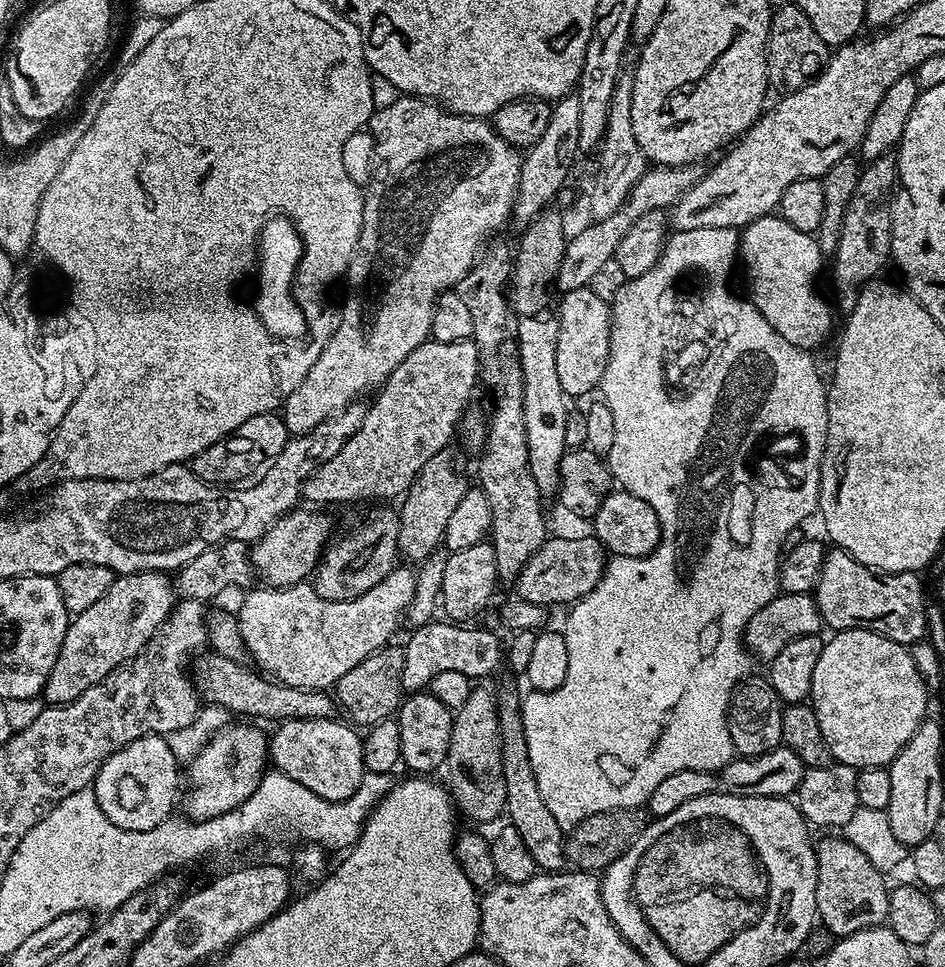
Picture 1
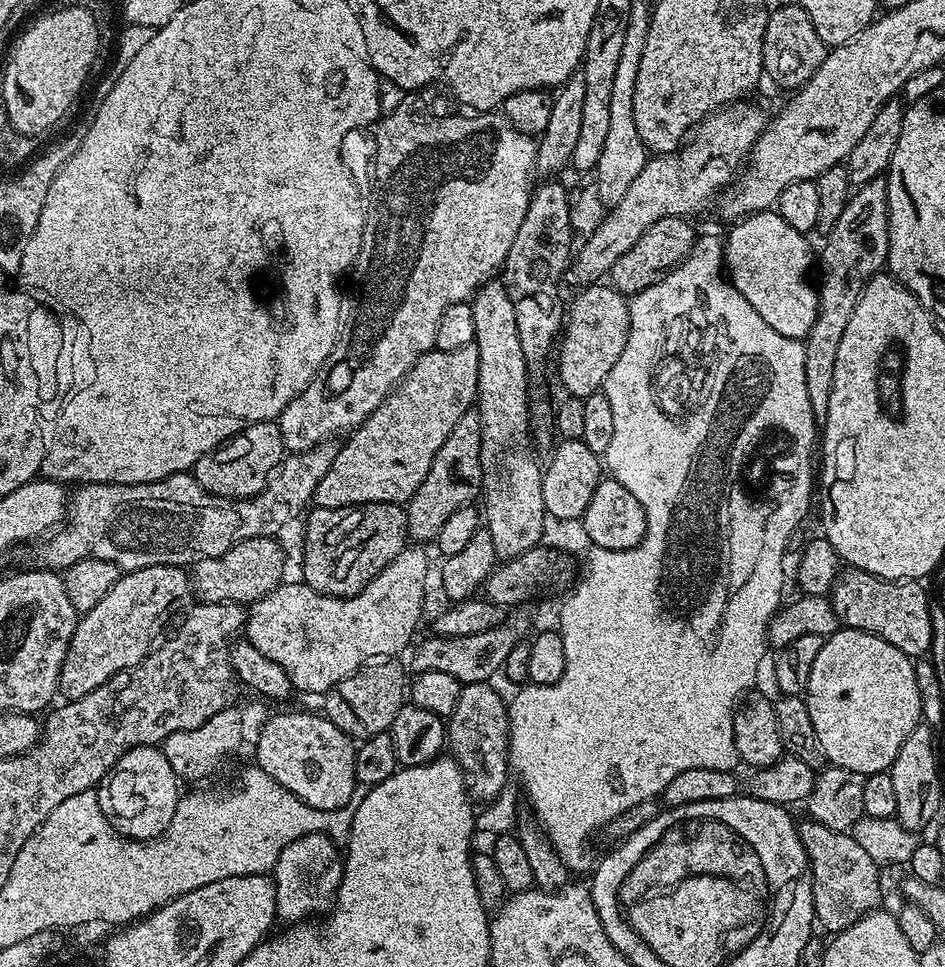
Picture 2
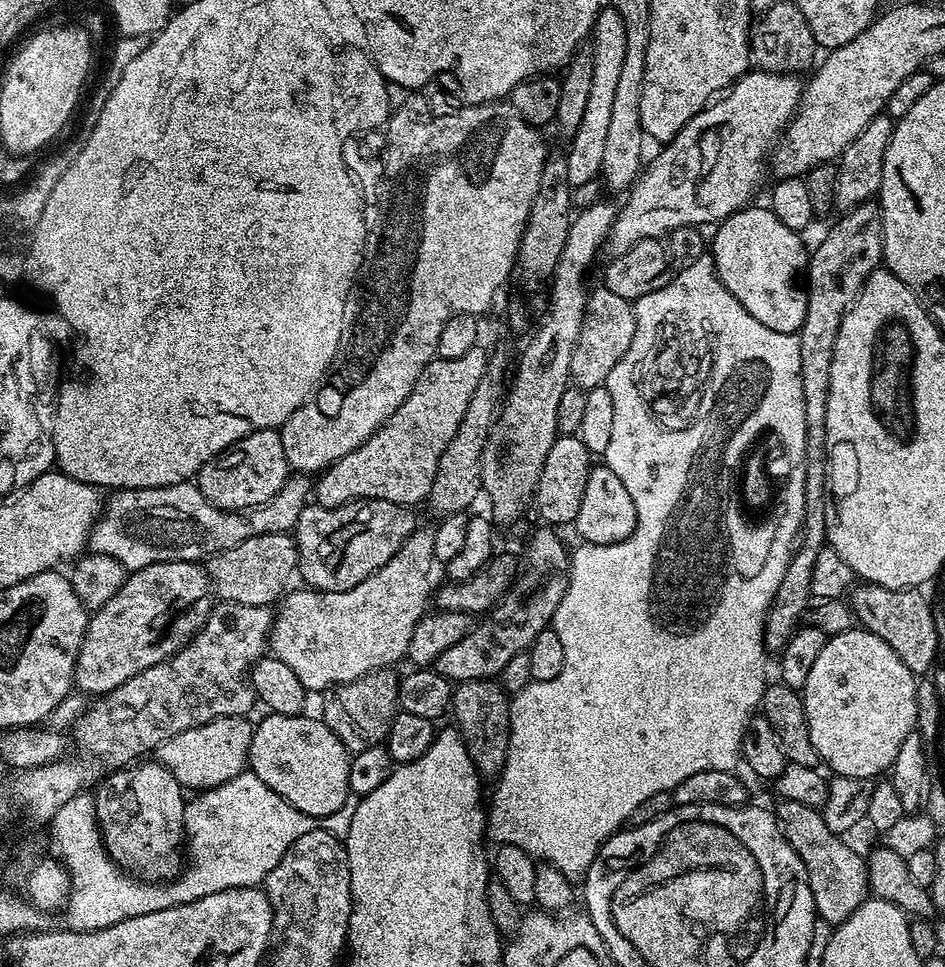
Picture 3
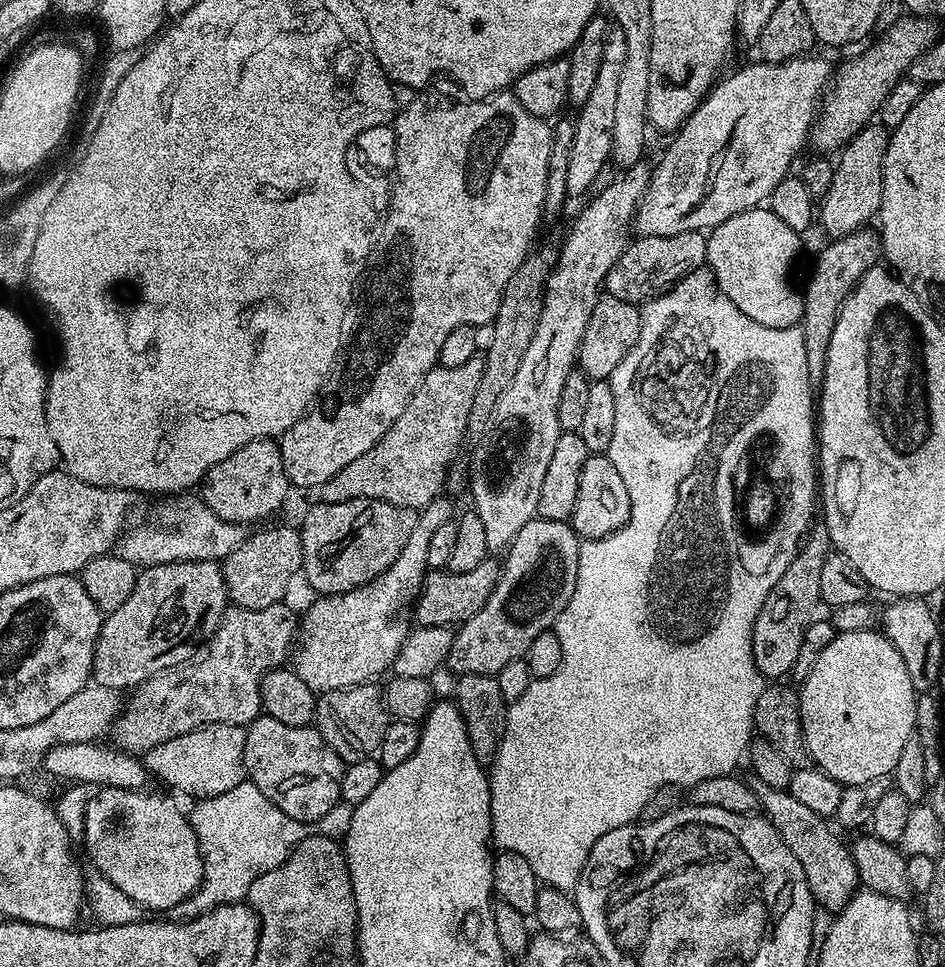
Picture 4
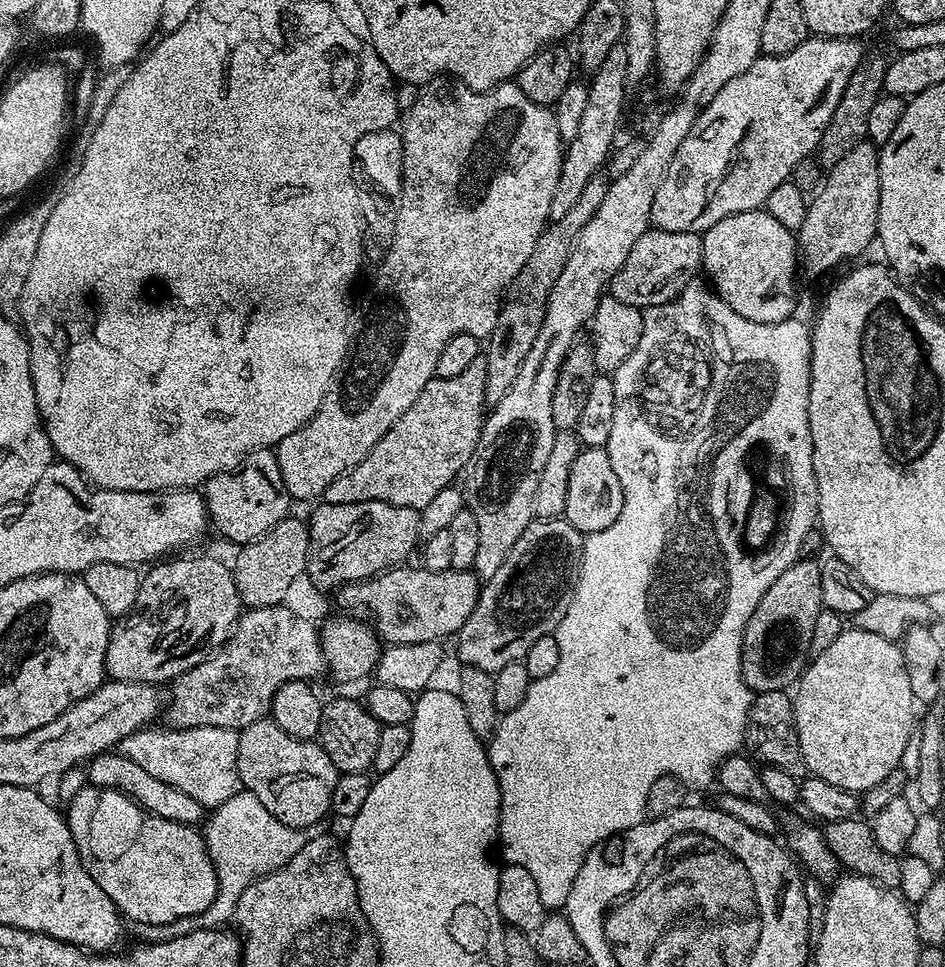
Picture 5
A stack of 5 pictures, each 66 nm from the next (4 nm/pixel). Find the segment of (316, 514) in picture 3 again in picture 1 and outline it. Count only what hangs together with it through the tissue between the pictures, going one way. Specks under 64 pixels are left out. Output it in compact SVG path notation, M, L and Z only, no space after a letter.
M376 506L368 516L368 521L357 532L344 536L341 540L333 539L324 549L323 556L316 566L314 587L318 595L327 600L353 600L366 590L374 590L386 574L398 566L400 547L398 546L399 515L388 506Z

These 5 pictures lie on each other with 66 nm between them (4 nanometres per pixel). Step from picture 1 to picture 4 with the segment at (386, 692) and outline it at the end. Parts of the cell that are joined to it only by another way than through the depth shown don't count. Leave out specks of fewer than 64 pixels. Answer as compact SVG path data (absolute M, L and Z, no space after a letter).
M369 682L353 688L322 692L316 698L314 724L322 738L345 762L366 760L379 753L380 743L386 734L390 717L384 709L384 697L379 687Z

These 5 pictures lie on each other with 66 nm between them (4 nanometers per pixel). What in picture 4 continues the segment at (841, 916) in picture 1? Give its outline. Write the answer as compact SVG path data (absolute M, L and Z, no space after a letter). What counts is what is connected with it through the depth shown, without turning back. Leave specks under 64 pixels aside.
M753 779L750 785L763 815L774 826L774 830L778 830L782 842L790 846L790 854L798 858L798 866L802 866L802 874L806 874L813 900L829 914L840 912L861 887L851 849L832 833L833 825L825 817L814 814L814 810L809 810L785 789L771 788L766 786L766 782L757 779Z

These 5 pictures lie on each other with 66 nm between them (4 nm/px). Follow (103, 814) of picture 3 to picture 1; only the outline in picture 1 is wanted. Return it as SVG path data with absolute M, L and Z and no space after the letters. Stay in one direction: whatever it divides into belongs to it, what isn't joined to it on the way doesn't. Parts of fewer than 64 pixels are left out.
M143 736L110 754L106 762L98 770L94 781L94 791L98 798L98 806L114 822L114 826L122 826L122 830L150 830L156 828L169 816L173 815L176 804L176 787L181 787L182 772L178 769L178 761L163 736Z

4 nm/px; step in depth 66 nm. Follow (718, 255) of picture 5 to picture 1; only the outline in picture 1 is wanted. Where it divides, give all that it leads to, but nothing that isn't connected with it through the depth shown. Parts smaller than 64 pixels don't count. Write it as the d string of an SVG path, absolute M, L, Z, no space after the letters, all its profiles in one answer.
M778 214L766 215L745 225L740 232L739 263L748 275L750 301L770 326L790 346L816 350L832 330L832 312L816 293L816 275L820 272L819 239L803 232Z

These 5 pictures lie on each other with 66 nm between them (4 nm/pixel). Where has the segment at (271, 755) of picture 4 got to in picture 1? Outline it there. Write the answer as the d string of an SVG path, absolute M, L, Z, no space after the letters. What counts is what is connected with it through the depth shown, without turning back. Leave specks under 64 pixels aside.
M340 718L285 720L277 728L280 729L274 734L271 733L270 736L270 760L275 771L294 778L294 782L302 782L302 786L306 786L306 790L314 790L314 794L318 794L318 798L326 798L327 800L345 800L354 794L354 790L360 788L365 773L362 762L364 741L361 733L356 733L359 731L351 723Z

